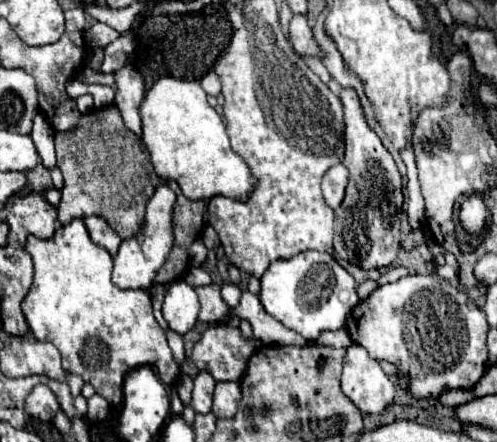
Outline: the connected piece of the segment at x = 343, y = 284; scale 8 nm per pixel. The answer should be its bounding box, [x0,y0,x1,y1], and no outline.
[260,250,360,340]

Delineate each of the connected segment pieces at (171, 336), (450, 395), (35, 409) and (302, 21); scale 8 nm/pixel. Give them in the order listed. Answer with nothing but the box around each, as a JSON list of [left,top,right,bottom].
[[168,330,184,366],[438,390,474,406],[26,384,60,420],[290,16,324,58]]

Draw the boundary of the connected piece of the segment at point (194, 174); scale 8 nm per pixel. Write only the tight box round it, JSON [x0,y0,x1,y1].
[140,78,256,200]

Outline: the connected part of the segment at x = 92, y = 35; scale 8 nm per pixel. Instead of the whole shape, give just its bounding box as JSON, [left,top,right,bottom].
[84,22,120,48]

